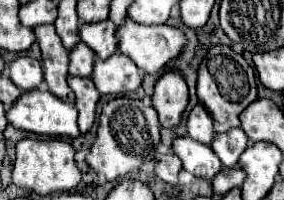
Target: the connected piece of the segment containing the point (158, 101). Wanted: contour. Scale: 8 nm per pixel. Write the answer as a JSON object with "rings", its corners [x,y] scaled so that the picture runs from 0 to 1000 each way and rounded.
{"rings":[[[623,350],[581,360],[553,420],[539,470],[539,540],[560,570],[560,610],[574,640],[616,640],[637,610],[637,580],[658,540],[665,460],[658,420]]]}

